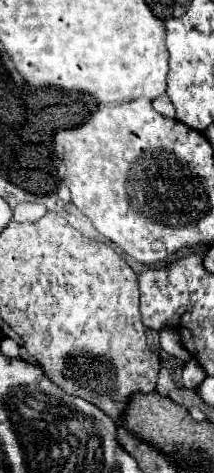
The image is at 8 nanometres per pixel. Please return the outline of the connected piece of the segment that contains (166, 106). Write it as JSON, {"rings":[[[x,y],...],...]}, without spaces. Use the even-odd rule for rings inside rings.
{"rings":[[[162,93],[162,95],[158,95],[154,101],[152,101],[152,107],[158,111],[158,113],[162,113],[162,115],[166,115],[166,117],[174,117],[174,105],[172,105],[172,101],[170,101],[170,97],[166,95],[166,93]]]}

